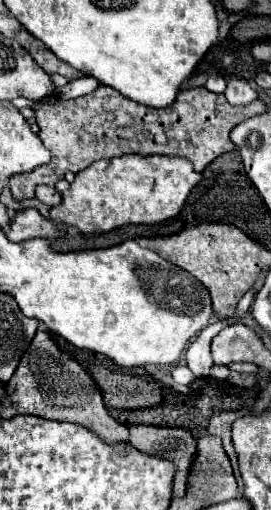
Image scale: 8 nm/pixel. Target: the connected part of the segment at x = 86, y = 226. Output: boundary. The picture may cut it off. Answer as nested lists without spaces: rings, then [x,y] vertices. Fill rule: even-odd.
[[[120,156],[98,160],[78,172],[62,202],[50,210],[54,222],[76,226],[82,234],[102,234],[124,224],[158,224],[180,214],[186,198],[202,174],[194,172],[186,158],[174,156]]]

